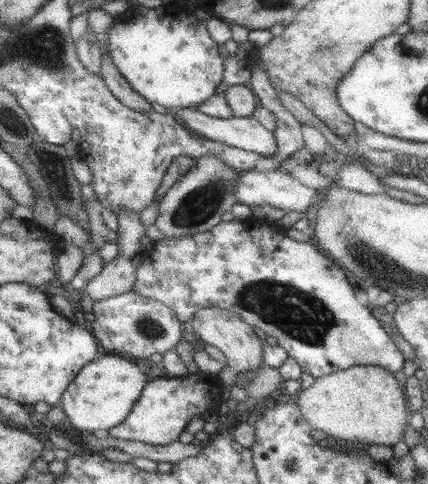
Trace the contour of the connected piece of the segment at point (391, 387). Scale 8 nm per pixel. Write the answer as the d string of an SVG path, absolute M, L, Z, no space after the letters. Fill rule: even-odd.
M358 365L318 377L310 387L299 390L297 405L308 424L333 438L393 448L404 441L410 418L407 401L392 372L380 366Z

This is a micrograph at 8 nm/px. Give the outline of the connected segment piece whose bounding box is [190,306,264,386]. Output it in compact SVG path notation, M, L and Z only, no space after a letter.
M217 306L201 308L194 312L194 318L190 321L197 337L202 338L206 344L216 346L226 356L225 367L219 372L224 385L234 385L239 372L256 370L263 364L262 340L254 333L254 327L234 311L226 310Z

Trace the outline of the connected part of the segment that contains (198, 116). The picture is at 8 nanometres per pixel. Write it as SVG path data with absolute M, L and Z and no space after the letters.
M190 108L167 111L168 115L175 113L190 130L210 140L262 156L273 156L277 153L275 134L253 117L213 118Z

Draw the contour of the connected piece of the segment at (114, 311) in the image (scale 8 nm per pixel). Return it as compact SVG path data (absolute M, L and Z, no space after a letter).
M134 291L127 292L126 294L117 294L116 296L96 301L93 304L92 313L95 315L94 320L91 323L93 334L100 339L103 348L106 349L108 353L113 353L114 355L123 356L125 354L128 358L132 358L133 360L139 358L150 358L150 356L152 356L152 354L156 354L156 352L163 355L165 352L175 348L175 346L183 339L182 321L178 320L175 312L169 306L164 305L163 302L160 302L155 298L147 297L146 295L141 295Z

